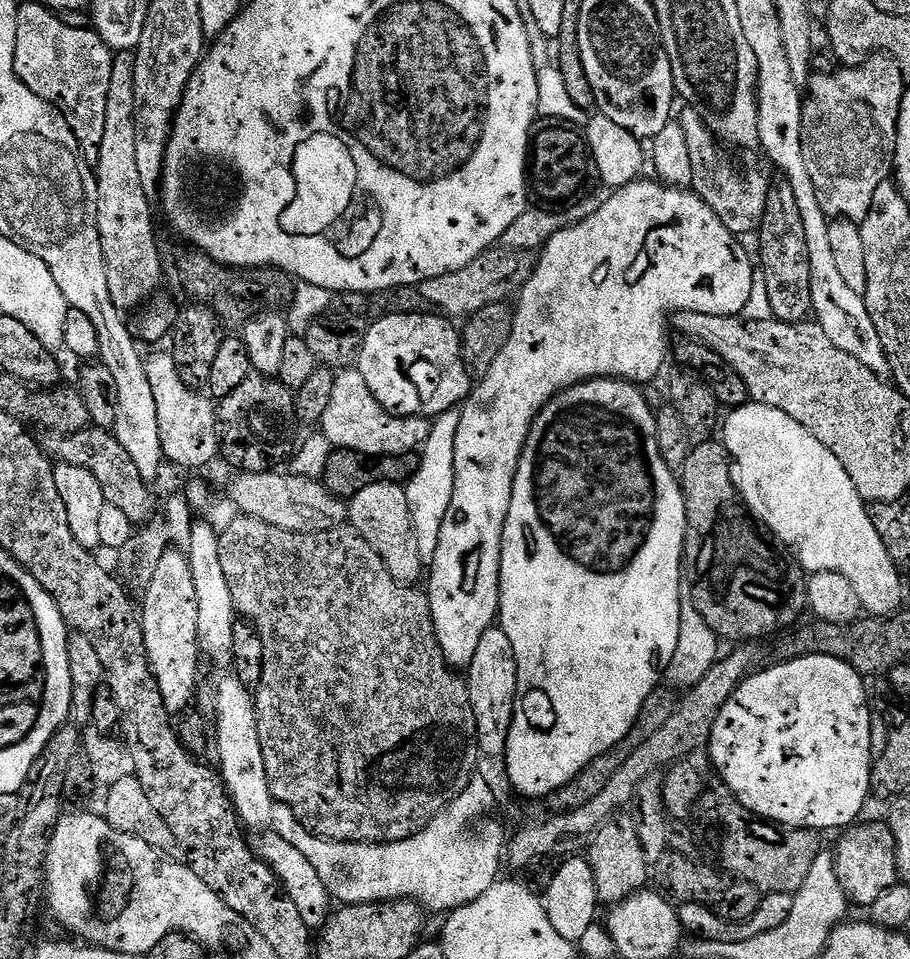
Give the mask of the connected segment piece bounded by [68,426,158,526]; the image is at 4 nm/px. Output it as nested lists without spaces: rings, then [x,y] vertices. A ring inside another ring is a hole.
[[[89,426],[69,437],[68,442],[76,442],[76,462],[70,464],[92,472],[101,484],[105,500],[123,512],[131,525],[141,526],[145,524],[144,516],[152,520],[150,514],[158,509],[157,505],[146,497],[147,487],[126,450],[115,439],[113,433],[102,428],[105,427]]]

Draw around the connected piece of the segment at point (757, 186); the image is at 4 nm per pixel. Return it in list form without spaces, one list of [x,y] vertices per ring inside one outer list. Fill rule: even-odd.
[[[685,105],[676,116],[676,121],[684,131],[688,155],[691,161],[691,187],[696,196],[702,198],[719,221],[729,232],[737,236],[743,234],[755,235],[763,220],[771,179],[767,179],[762,172],[750,172],[745,174],[742,170],[734,169],[730,159],[724,154],[718,138],[702,119],[701,115],[692,107]],[[720,146],[720,147],[719,147]]]

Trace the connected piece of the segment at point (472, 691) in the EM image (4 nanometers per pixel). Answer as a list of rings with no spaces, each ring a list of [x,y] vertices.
[[[498,626],[483,632],[474,658],[469,660],[466,671],[468,676],[466,675],[465,684],[477,728],[477,749],[486,753],[486,758],[501,757],[508,744],[509,730],[512,728],[517,692],[517,666],[510,640]]]

